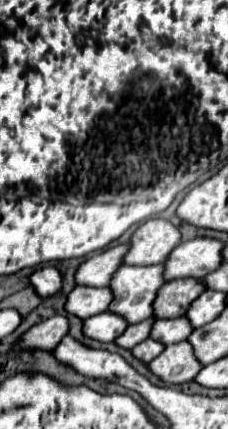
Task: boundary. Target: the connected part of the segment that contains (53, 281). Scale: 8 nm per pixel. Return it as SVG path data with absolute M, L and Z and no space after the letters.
M41 267L31 273L29 283L39 297L49 297L61 289L61 273L55 267Z

